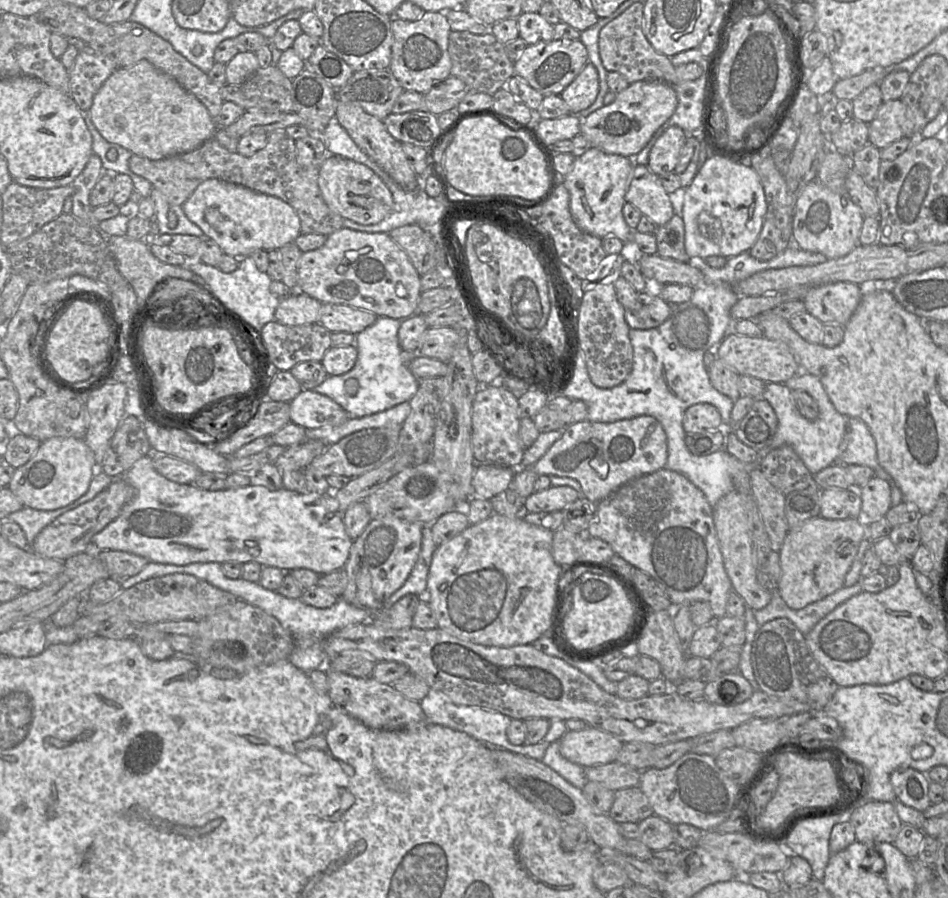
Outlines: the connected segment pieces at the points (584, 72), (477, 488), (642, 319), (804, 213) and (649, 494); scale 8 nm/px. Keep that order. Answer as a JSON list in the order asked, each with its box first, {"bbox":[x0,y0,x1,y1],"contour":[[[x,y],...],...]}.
[{"bbox":[560,62,599,115],"contour":[[[588,62],[560,96],[568,105],[571,114],[578,115],[595,102],[599,88],[598,71],[592,63]]]},{"bbox":[472,464,518,500],"contour":[[[476,464],[472,487],[476,497],[490,500],[509,488],[518,469],[495,464]]]},{"bbox":[624,292,671,329],"contour":[[[640,292],[634,305],[624,309],[625,321],[630,328],[651,329],[667,320],[671,304],[660,296]]]},{"bbox":[790,179,864,259],"contour":[[[814,179],[804,187],[796,200],[790,247],[819,252],[827,259],[844,257],[860,244],[864,219],[862,210],[851,200],[846,188],[831,190]]]},{"bbox":[586,468,733,620],"contour":[[[662,468],[622,485],[597,503],[596,515],[586,535],[609,543],[615,554],[651,575],[662,586],[674,608],[703,601],[710,604],[715,620],[727,614],[727,600],[733,588],[724,567],[713,508],[703,492],[684,475]]]}]

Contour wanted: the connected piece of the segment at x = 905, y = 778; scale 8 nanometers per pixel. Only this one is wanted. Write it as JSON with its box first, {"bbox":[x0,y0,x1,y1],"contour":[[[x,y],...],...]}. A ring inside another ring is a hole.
{"bbox":[890,767,931,812],"contour":[[[910,767],[898,768],[890,779],[897,798],[905,805],[922,812],[931,806],[928,773]]]}

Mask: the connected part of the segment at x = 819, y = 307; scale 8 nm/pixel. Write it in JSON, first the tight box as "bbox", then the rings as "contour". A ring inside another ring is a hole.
{"bbox":[803,282,862,326],"contour":[[[834,282],[810,288],[803,302],[806,311],[823,324],[845,326],[857,309],[862,296],[858,284]]]}

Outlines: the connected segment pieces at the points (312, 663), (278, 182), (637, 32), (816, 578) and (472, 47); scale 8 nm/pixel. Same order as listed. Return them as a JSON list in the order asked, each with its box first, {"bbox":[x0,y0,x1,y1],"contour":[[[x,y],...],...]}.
[{"bbox":[121,561,375,674],"contour":[[[150,561],[140,572],[121,581],[122,589],[129,589],[134,585],[150,578],[165,576],[172,573],[190,574],[207,581],[217,588],[234,594],[239,600],[244,600],[251,605],[257,606],[269,615],[275,617],[282,627],[289,631],[294,638],[295,647],[289,656],[290,662],[298,669],[307,674],[313,670],[321,669],[327,663],[329,657],[323,650],[323,640],[336,630],[349,625],[371,621],[375,612],[348,603],[339,599],[328,608],[316,608],[305,604],[300,598],[287,598],[277,591],[264,588],[259,582],[251,582],[243,578],[228,578],[218,562],[196,562],[187,565],[162,564]]]},{"bbox":[129,129,344,236],"contour":[[[277,129],[271,132],[268,136],[266,146],[249,157],[242,156],[238,152],[228,151],[212,137],[190,152],[174,155],[165,159],[151,160],[134,154],[129,159],[129,168],[131,171],[148,180],[152,187],[159,190],[171,205],[182,206],[200,183],[209,178],[216,178],[283,200],[299,216],[302,234],[322,234],[329,236],[344,227],[342,222],[343,217],[332,211],[322,197],[318,185],[319,167],[302,166],[298,162],[295,140],[287,135],[285,129]]]},{"bbox":[599,2,702,85],"contour":[[[635,2],[601,29],[599,54],[606,70],[620,73],[630,84],[642,80],[659,80],[673,85],[698,79],[702,75],[698,63],[675,66],[670,57],[653,48],[643,32],[643,11],[644,3]]]},{"bbox":[777,516,866,610],"contour":[[[817,516],[789,530],[779,551],[781,577],[777,585],[781,597],[793,610],[800,610],[844,587],[849,571],[866,535],[861,518],[826,519]]]},{"bbox":[448,31,515,95],"contour":[[[451,31],[448,40],[448,52],[451,59],[451,75],[461,79],[470,91],[494,95],[504,88],[508,80],[515,74],[514,61],[506,52],[505,44],[489,31],[477,35],[470,32]]]}]

